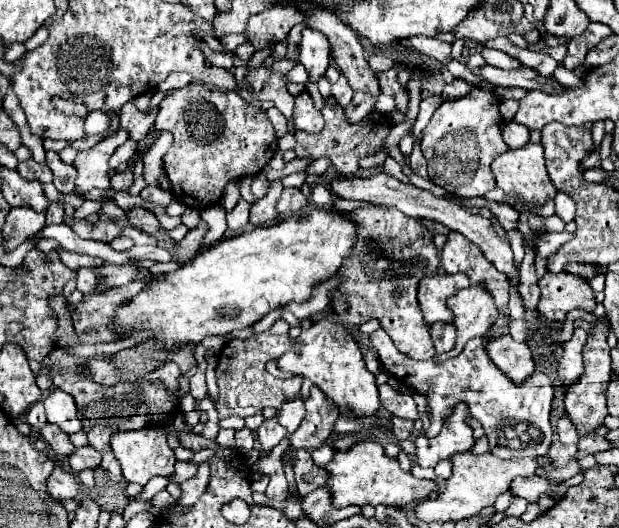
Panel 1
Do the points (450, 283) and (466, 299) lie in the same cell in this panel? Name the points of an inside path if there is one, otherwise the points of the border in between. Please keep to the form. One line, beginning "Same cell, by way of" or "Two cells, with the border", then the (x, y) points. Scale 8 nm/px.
Two cells, with the border (452, 322), (454, 320), (454, 312), (448, 307), (447, 300), (451, 296), (457, 294), (458, 291), (468, 288), (471, 285)

